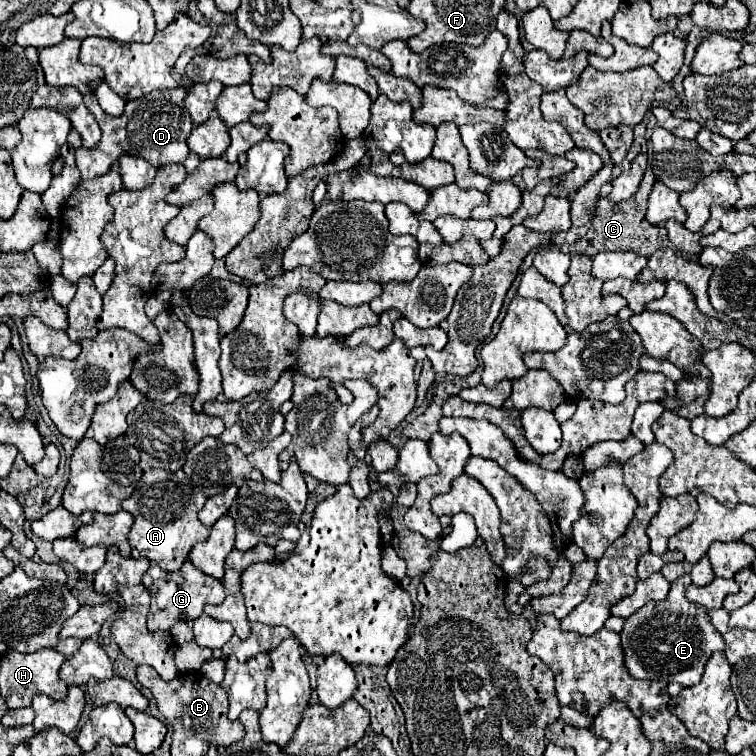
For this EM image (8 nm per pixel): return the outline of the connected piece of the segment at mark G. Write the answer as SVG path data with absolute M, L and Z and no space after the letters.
M187 561L183 565L183 569L177 573L163 571L155 565L143 575L143 585L151 593L151 609L147 615L149 631L171 629L177 621L193 621L203 613L205 605L219 605L225 599L223 583L215 577L205 575L201 569L195 569L195 565L191 561Z

